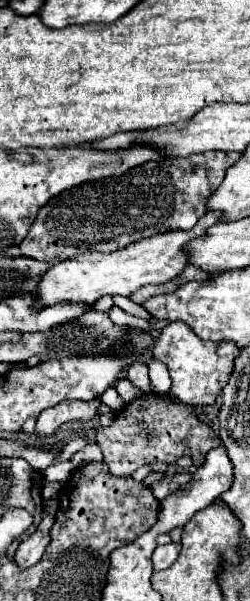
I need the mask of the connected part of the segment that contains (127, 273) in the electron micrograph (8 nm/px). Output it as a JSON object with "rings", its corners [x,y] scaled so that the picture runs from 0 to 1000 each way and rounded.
{"rings":[[[840,351],[752,384],[688,381],[592,398],[560,398],[560,404],[520,404],[512,411],[464,414],[448,421],[336,421],[336,424],[296,424],[248,438],[224,438],[168,458],[168,468],[152,474],[152,504],[216,507],[248,501],[288,501],[288,504],[376,507],[384,498],[400,498],[408,491],[520,494],[536,484],[552,484],[576,474],[672,471],[696,461],[712,461],[752,441],[752,421],[736,418],[736,408],[816,391],[824,381],[872,368],[880,368],[880,351]]]}

